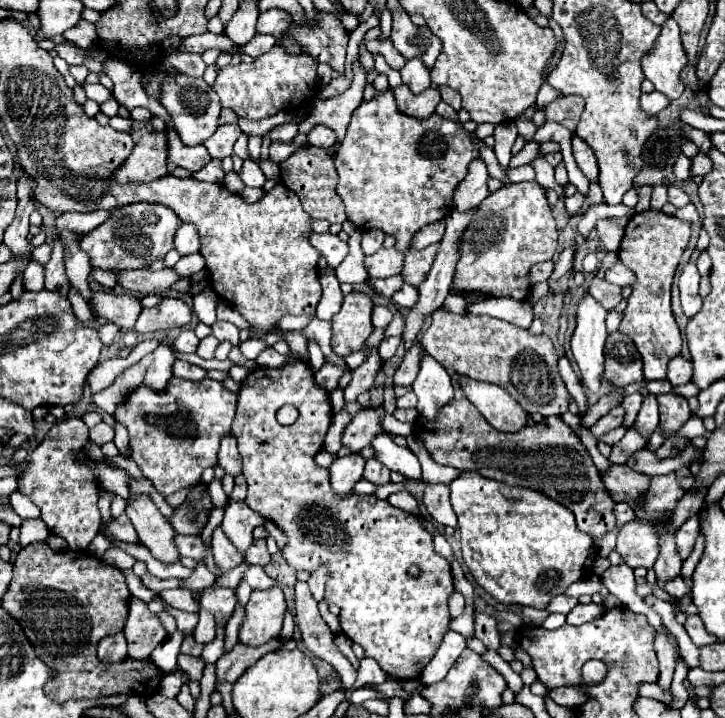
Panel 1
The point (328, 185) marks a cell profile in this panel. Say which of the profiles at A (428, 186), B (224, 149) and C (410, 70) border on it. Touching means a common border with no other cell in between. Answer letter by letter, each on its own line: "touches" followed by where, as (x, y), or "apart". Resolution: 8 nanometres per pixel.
A: touches (336, 187)
B: apart
C: apart

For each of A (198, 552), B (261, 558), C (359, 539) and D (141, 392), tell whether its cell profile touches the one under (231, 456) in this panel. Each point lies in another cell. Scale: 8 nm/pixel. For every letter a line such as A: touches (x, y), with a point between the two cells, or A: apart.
A: apart
B: apart
C: touches (239, 451)
D: touches (219, 448)

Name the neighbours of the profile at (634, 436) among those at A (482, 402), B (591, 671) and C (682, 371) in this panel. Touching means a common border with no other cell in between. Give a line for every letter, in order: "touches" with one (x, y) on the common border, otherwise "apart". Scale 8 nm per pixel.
A: apart
B: apart
C: apart

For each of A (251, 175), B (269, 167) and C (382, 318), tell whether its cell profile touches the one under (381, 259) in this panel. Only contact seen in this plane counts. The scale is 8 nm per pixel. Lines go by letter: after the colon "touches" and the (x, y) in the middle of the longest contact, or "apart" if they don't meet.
A: apart
B: apart
C: apart

